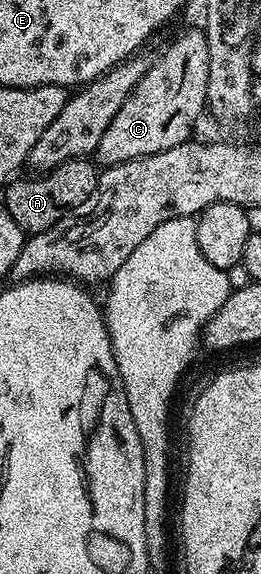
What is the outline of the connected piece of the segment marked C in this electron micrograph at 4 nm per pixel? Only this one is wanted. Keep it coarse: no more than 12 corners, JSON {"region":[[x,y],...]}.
{"region":[[182,33],[124,99],[103,166],[191,140],[208,43]]}

